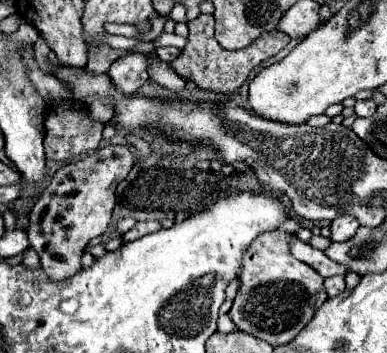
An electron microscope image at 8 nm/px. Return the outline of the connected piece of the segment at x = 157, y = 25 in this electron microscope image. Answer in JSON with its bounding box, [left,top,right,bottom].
[136,16,169,42]

